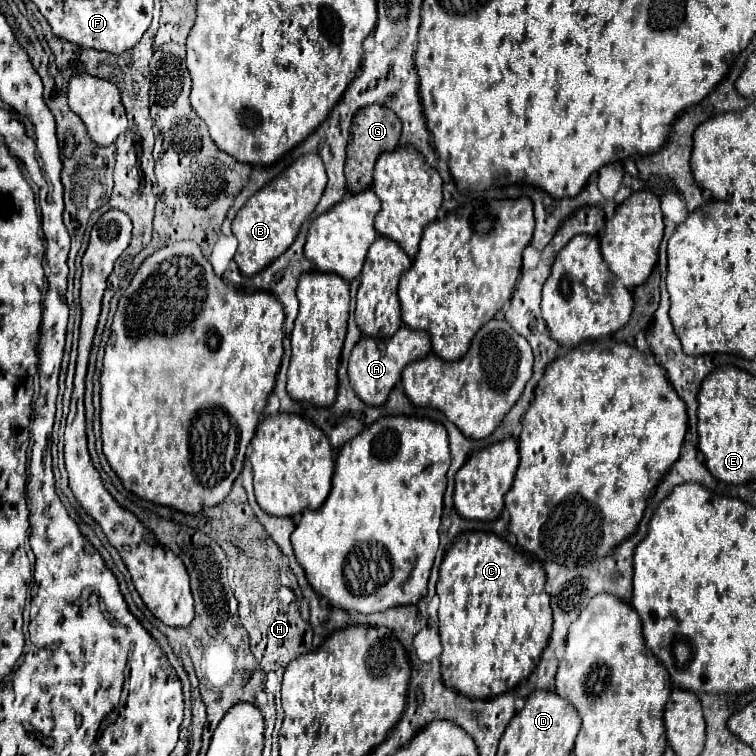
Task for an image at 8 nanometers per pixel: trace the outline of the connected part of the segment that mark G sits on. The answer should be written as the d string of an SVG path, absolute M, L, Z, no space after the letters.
M375 104L375 106L367 106L355 114L353 126L351 126L351 140L347 144L347 164L345 164L347 190L351 194L359 194L359 192L371 188L373 168L375 168L379 154L393 152L399 146L399 138L401 138L401 122L395 116L395 112L391 112L389 108Z

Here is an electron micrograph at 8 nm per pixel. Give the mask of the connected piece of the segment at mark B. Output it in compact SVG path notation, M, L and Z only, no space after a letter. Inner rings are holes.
M305 154L247 200L247 204L237 212L231 227L235 238L239 240L234 260L243 276L255 276L293 244L301 224L319 204L325 184L327 174L323 160L319 160L315 154Z

